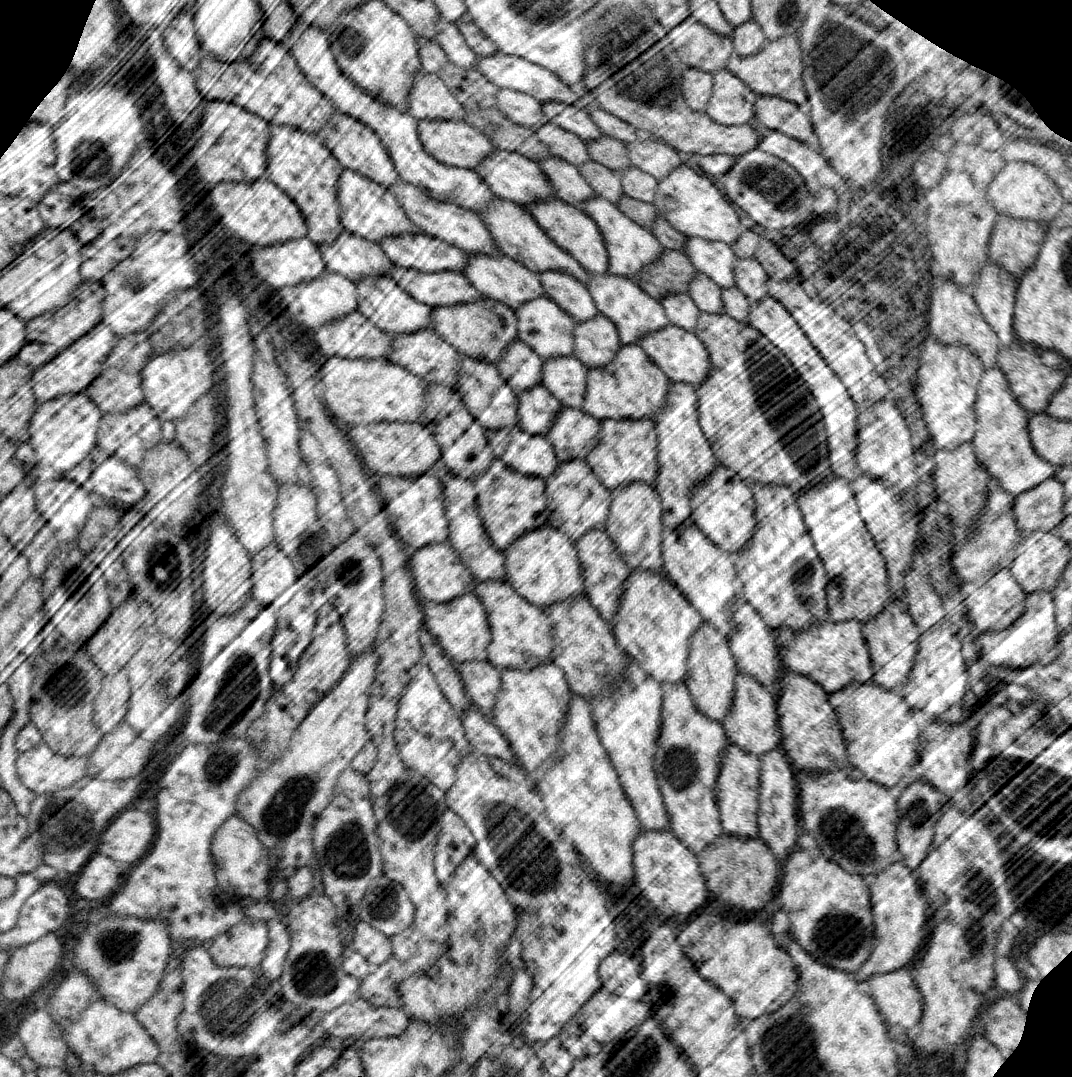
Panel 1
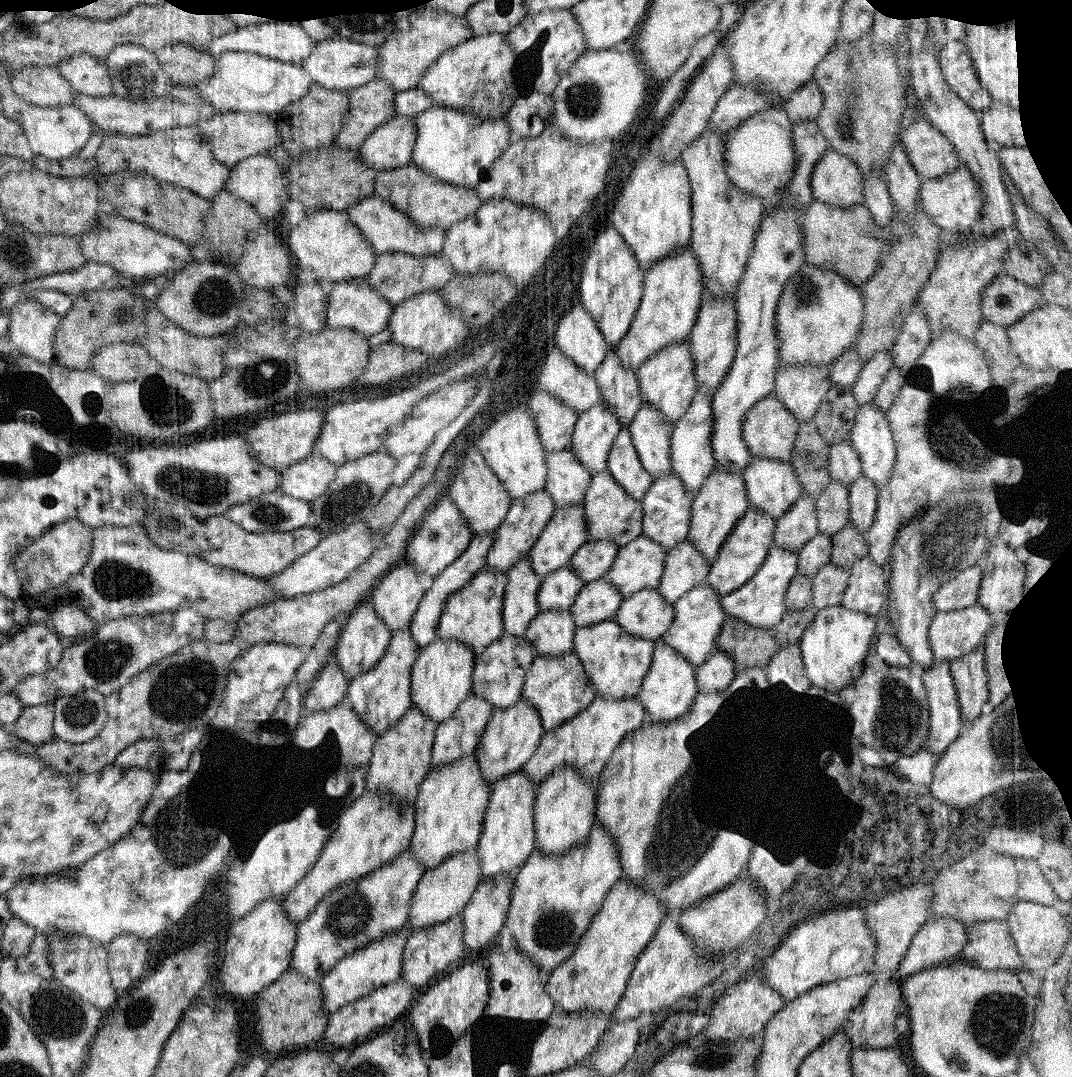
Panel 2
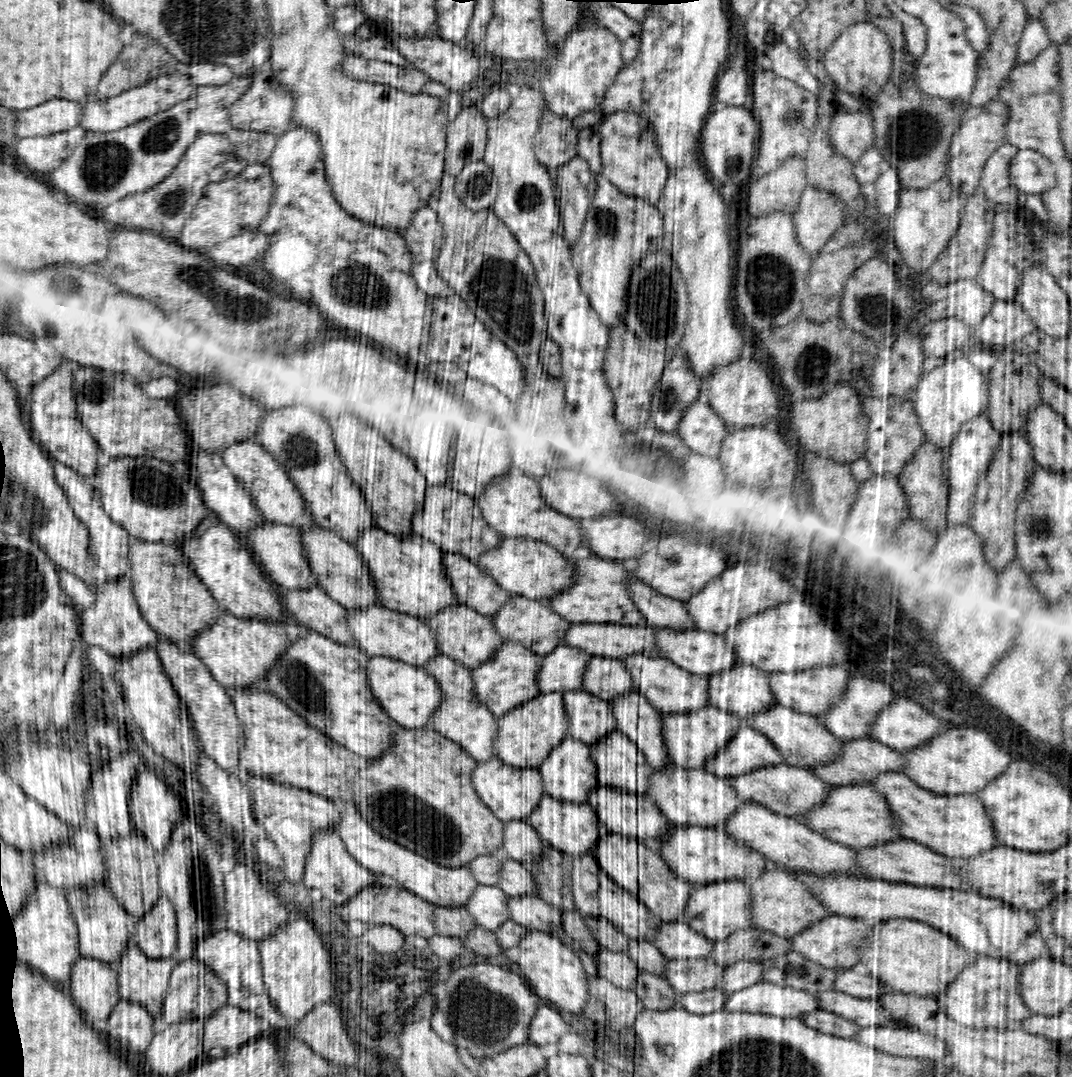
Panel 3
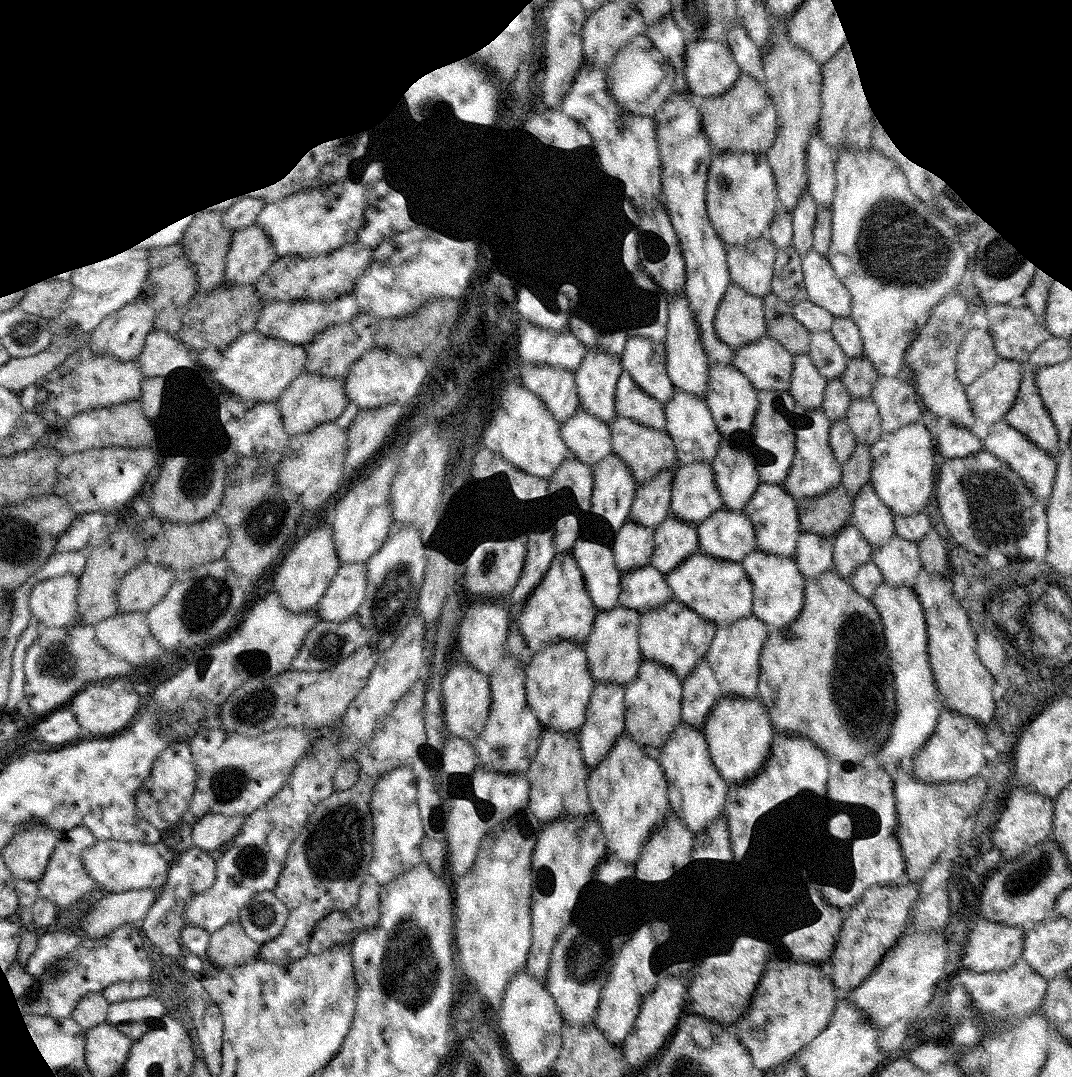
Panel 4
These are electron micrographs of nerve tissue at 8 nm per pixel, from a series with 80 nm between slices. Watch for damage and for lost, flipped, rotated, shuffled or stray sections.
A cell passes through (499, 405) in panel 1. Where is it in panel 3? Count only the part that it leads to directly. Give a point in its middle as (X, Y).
(670, 690)

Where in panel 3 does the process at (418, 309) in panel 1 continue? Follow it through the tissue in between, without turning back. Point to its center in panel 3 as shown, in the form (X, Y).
(802, 742)

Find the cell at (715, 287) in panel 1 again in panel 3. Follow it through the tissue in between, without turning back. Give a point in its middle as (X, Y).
(516, 878)

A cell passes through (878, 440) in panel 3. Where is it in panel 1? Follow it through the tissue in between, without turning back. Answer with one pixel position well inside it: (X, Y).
(125, 434)

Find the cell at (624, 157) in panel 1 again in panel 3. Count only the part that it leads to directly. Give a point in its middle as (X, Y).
(655, 993)

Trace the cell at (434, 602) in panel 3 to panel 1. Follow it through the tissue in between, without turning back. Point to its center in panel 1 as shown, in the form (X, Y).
(655, 624)

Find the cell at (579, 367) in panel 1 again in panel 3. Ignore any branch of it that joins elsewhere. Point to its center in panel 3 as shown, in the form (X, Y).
(587, 720)

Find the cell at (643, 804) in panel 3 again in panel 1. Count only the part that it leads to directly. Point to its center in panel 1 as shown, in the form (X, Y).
(566, 290)

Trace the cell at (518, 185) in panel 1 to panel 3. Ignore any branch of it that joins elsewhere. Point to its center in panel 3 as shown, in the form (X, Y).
(714, 912)

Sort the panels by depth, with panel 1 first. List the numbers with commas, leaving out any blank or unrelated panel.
1, 2, 4, 3

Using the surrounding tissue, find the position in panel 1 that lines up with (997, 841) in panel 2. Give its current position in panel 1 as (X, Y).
(927, 170)

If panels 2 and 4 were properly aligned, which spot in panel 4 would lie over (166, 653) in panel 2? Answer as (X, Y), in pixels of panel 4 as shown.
(300, 825)

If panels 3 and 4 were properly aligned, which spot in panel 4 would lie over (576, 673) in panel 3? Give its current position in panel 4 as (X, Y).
(643, 563)

